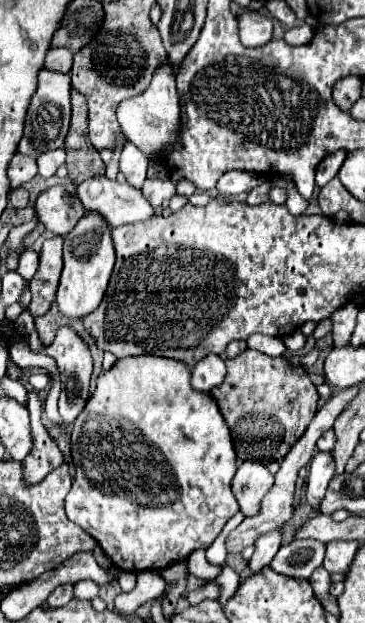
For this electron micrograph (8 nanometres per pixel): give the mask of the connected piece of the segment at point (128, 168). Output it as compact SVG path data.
M130 142L122 148L120 154L120 172L126 176L128 184L134 188L142 188L146 180L146 168L148 168L148 158Z

